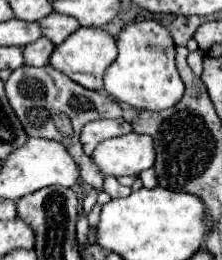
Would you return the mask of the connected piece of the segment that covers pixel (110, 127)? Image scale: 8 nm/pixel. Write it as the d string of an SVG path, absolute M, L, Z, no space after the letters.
M119 118L119 120L95 120L95 122L91 122L83 128L83 132L79 136L79 142L83 144L83 152L87 156L91 156L95 146L101 140L123 136L123 134L129 134L129 132L131 132L131 124L123 118Z

